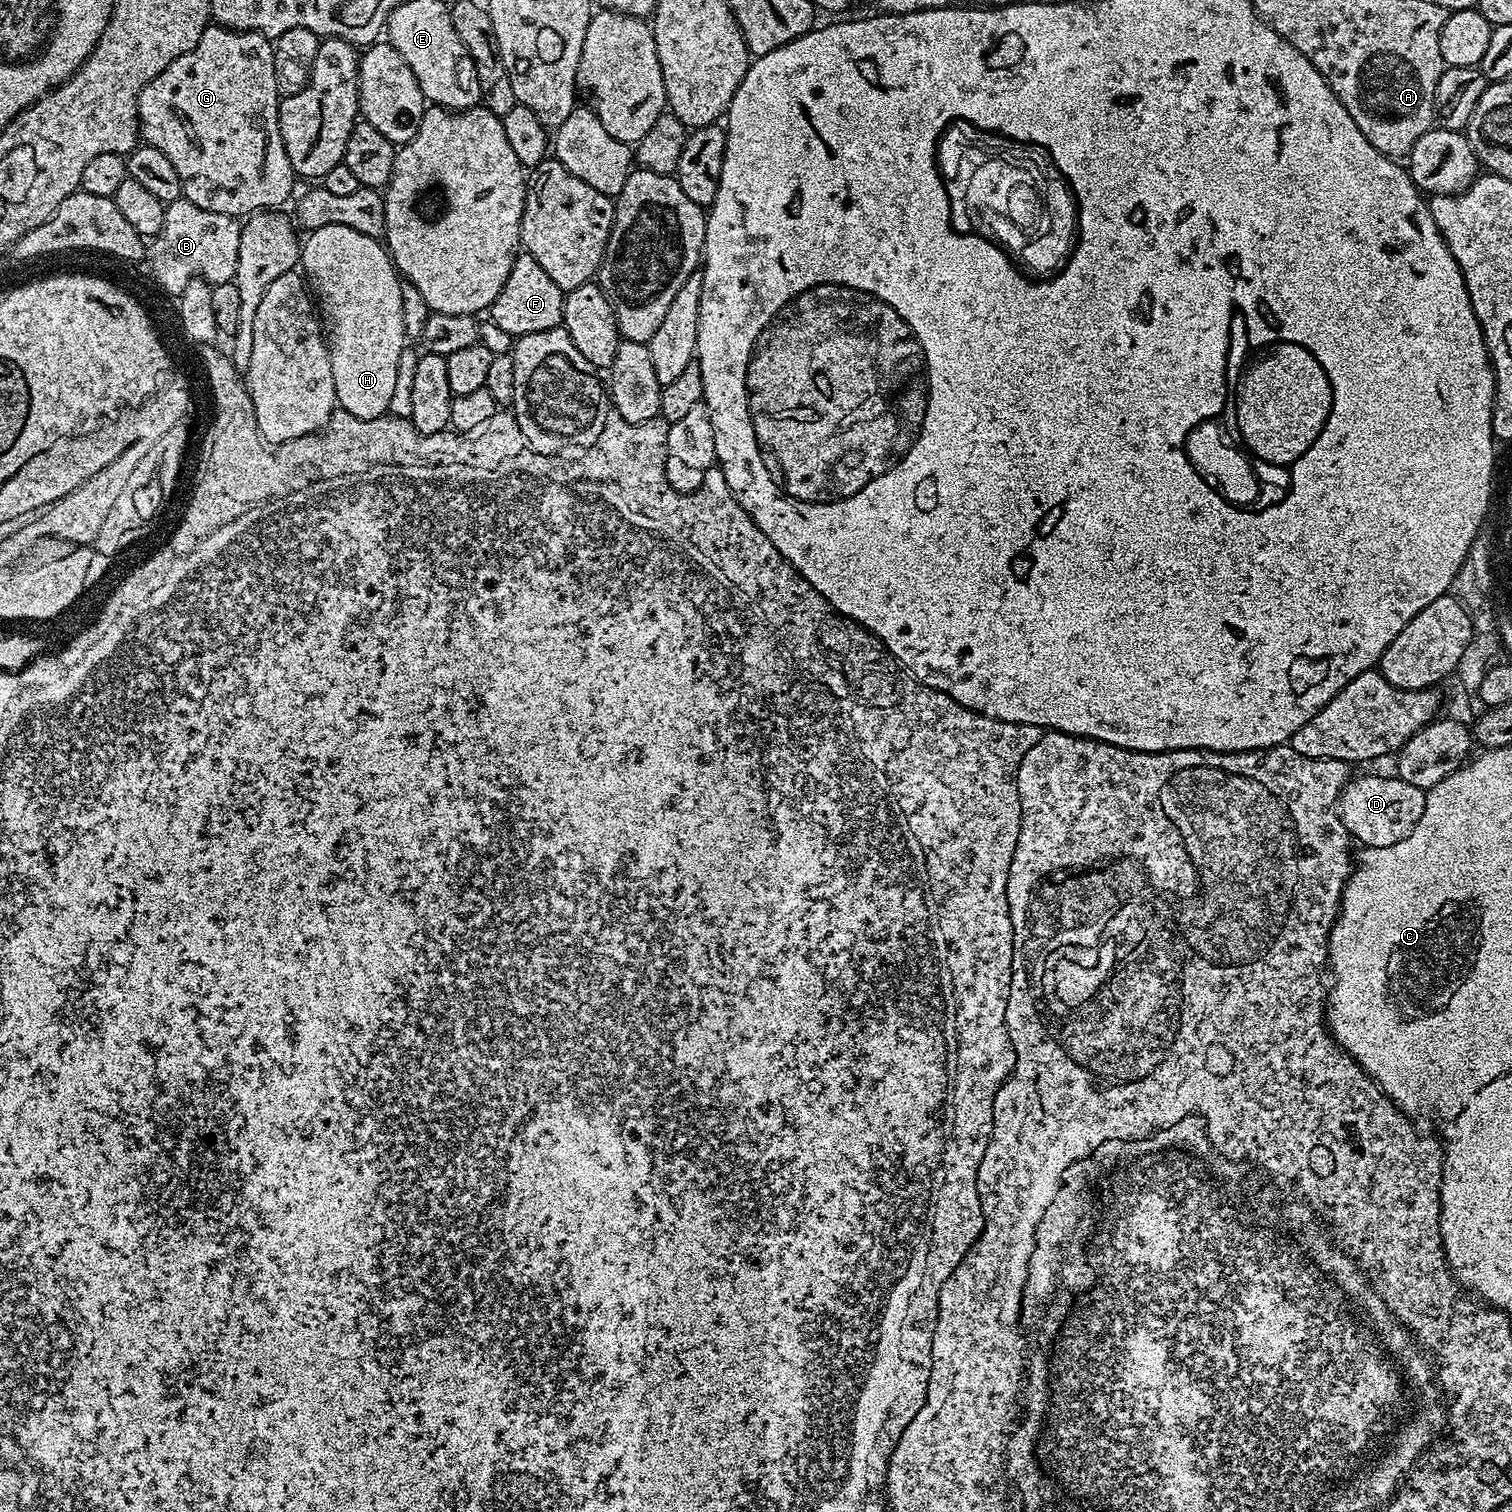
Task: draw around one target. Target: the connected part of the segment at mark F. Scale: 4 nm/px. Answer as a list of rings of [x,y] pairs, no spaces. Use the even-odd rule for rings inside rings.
[[[521,251],[516,257],[514,266],[510,270],[510,278],[506,278],[506,286],[494,298],[490,309],[490,319],[497,324],[498,328],[504,330],[514,338],[519,338],[531,332],[541,332],[551,328],[561,327],[564,318],[564,297],[565,293],[534,262],[530,253]]]

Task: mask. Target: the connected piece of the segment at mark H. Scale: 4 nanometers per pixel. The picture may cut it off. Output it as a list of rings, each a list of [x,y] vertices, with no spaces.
[[[322,226],[311,229],[307,236],[300,250],[299,267],[318,301],[318,312],[326,325],[336,403],[343,411],[354,414],[354,418],[373,420],[388,412],[390,398],[394,398],[398,362],[406,346],[402,322],[401,277],[387,247],[380,240],[358,234],[358,230],[350,230],[350,226]]]

